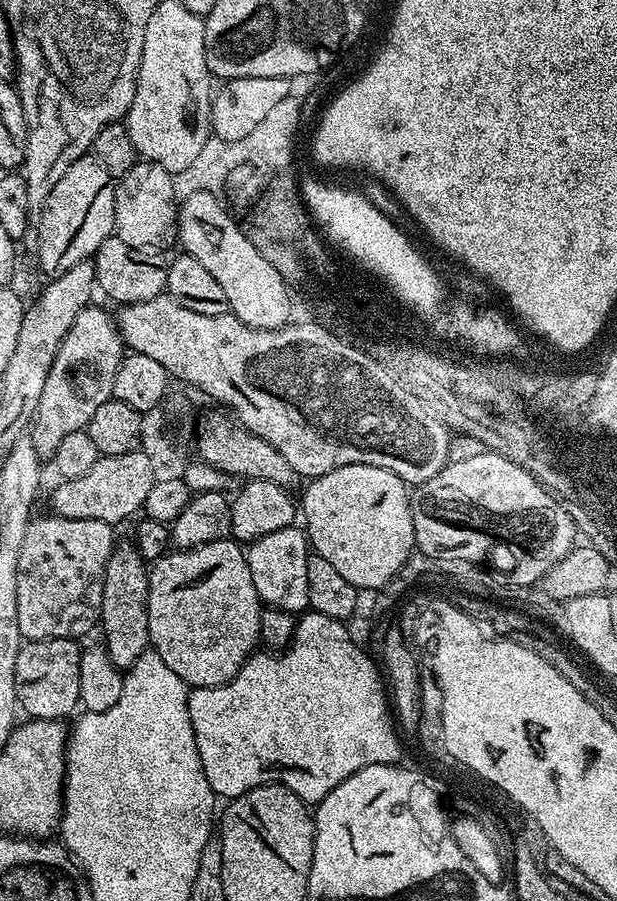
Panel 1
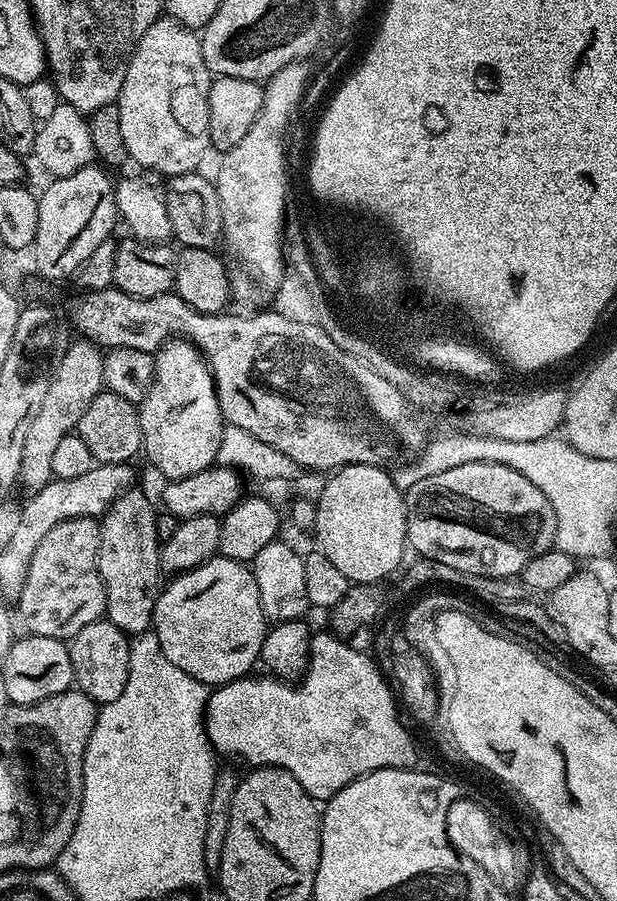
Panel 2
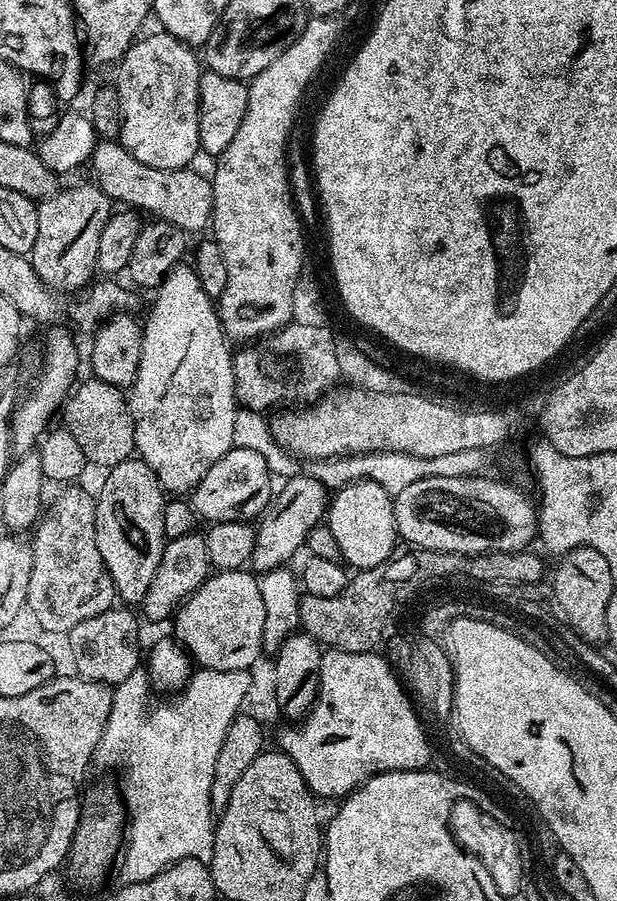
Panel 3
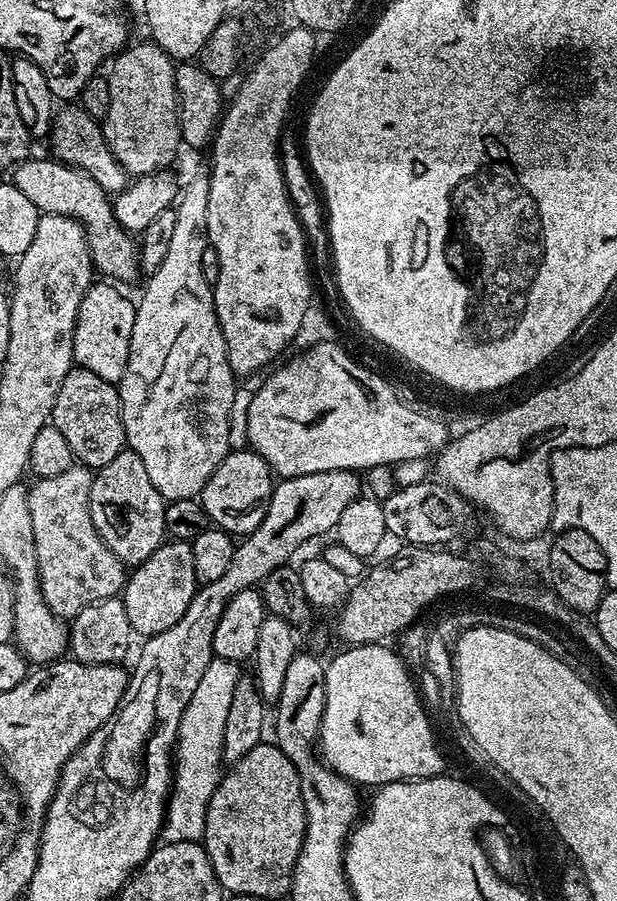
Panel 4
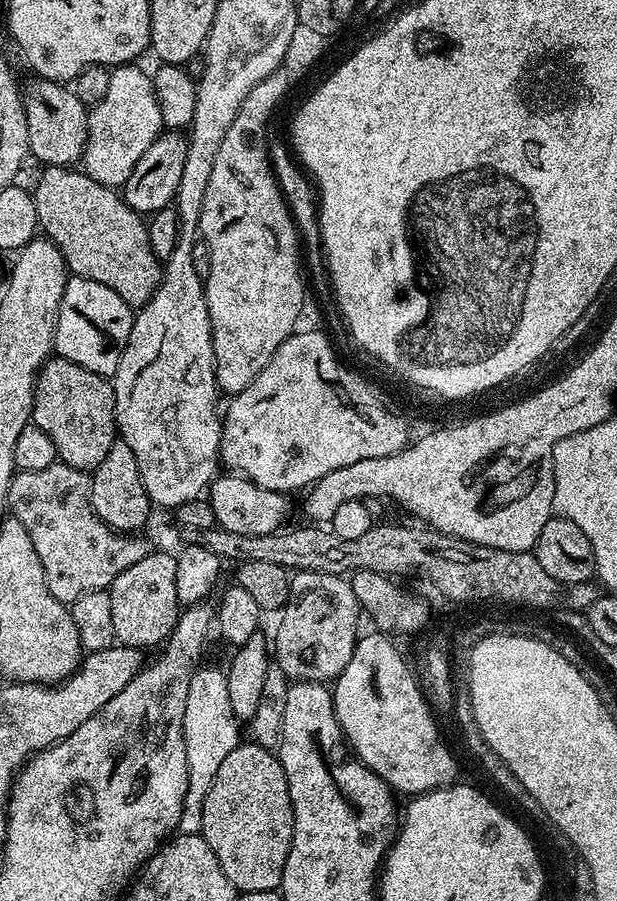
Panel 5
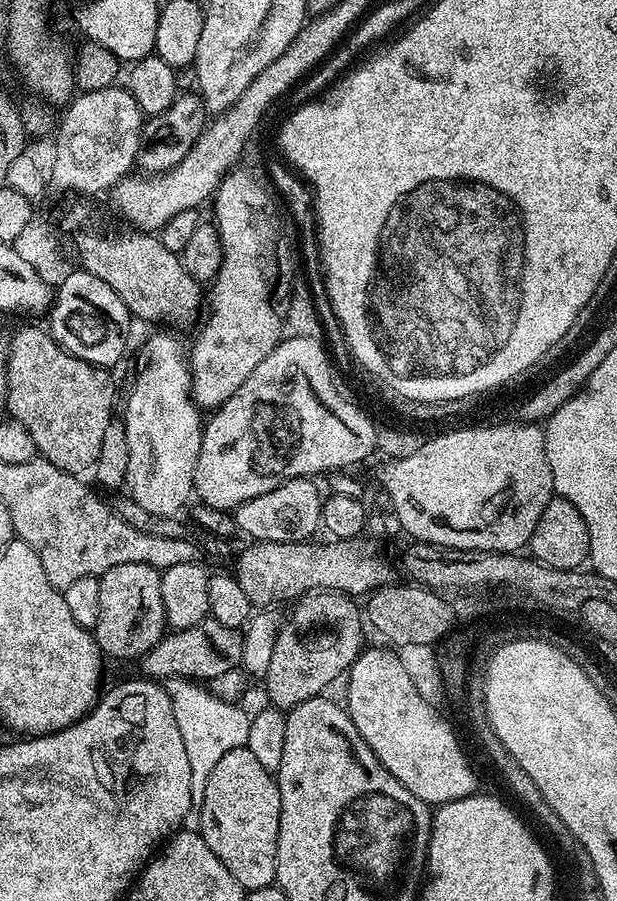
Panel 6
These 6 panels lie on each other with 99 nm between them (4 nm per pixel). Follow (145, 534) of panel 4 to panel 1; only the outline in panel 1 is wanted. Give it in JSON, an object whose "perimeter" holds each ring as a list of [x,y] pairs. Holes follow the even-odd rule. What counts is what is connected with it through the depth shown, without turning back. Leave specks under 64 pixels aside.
{"perimeter":[[[117,543],[112,549],[110,558],[106,562],[106,578],[102,586],[102,606],[100,607],[99,627],[104,627],[102,646],[110,654],[111,661],[122,670],[127,670],[141,657],[143,652],[149,651],[148,639],[148,573],[149,565],[140,556],[139,547],[135,543]]]}

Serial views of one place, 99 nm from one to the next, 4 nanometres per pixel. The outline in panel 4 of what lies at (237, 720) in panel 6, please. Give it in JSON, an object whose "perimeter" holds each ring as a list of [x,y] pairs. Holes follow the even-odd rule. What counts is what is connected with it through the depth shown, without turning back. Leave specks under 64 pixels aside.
{"perimeter":[[[221,656],[213,658],[210,666],[206,666],[206,674],[202,674],[202,682],[198,682],[198,690],[194,690],[194,698],[190,698],[190,706],[182,714],[174,749],[172,791],[159,835],[165,844],[203,841],[206,810],[222,775],[222,730],[226,730],[226,713],[230,710],[230,698],[234,698],[234,686],[242,679],[240,668],[237,661]]]}

